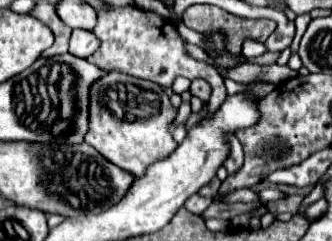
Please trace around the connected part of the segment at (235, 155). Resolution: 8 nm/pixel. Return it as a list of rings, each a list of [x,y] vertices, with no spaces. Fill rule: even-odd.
[[[228,133],[226,135],[226,141],[228,141],[228,145],[230,145],[230,153],[228,153],[228,157],[226,157],[226,161],[224,161],[224,167],[228,169],[228,173],[236,173],[236,169],[240,169],[242,167],[242,145],[240,145],[240,141],[234,137],[234,133]]]

